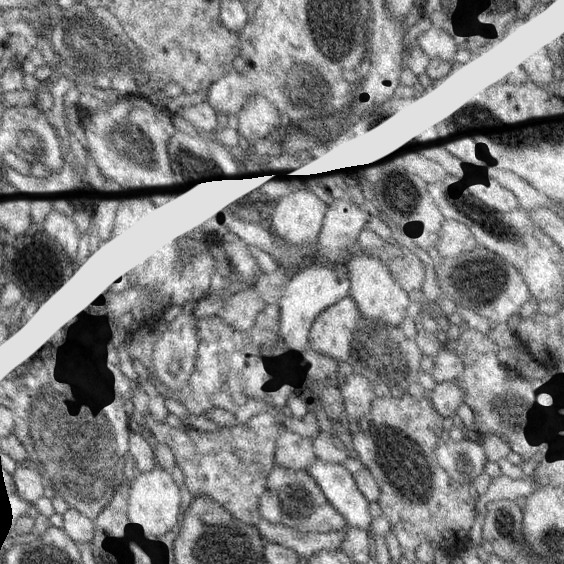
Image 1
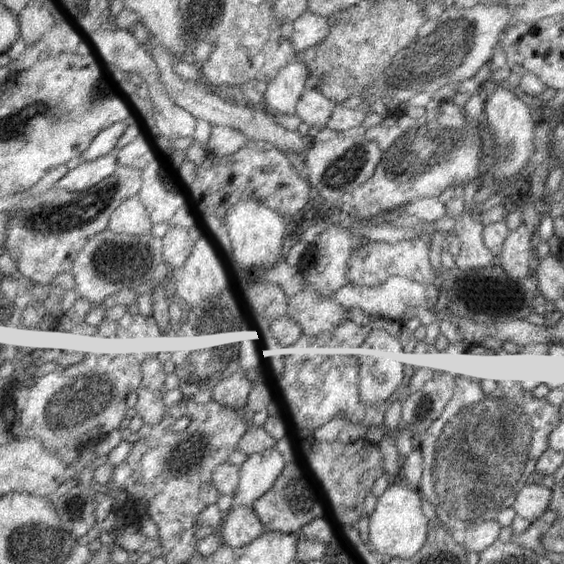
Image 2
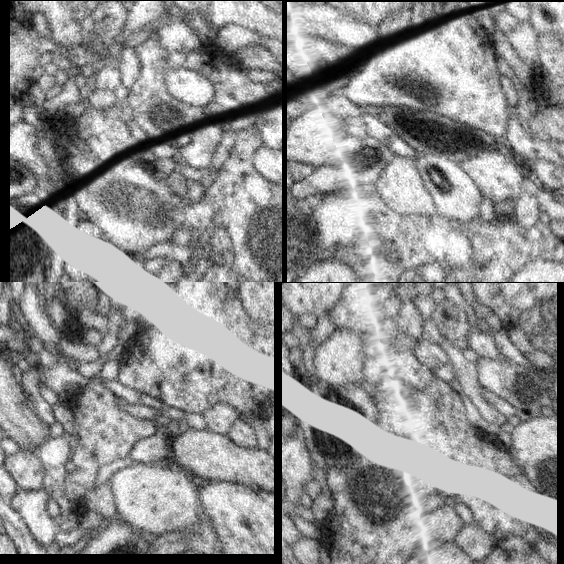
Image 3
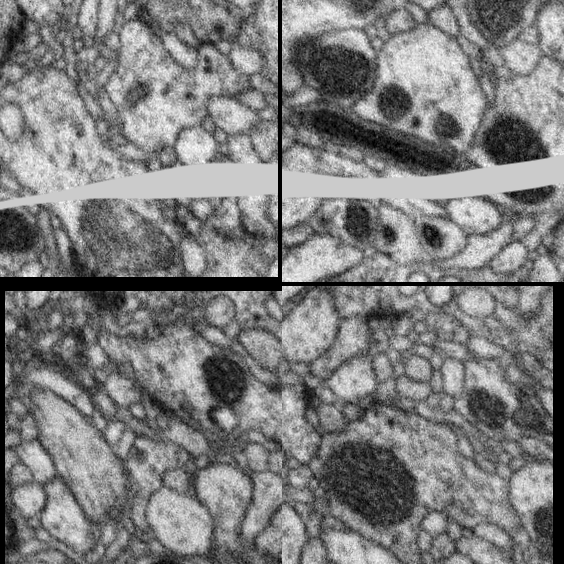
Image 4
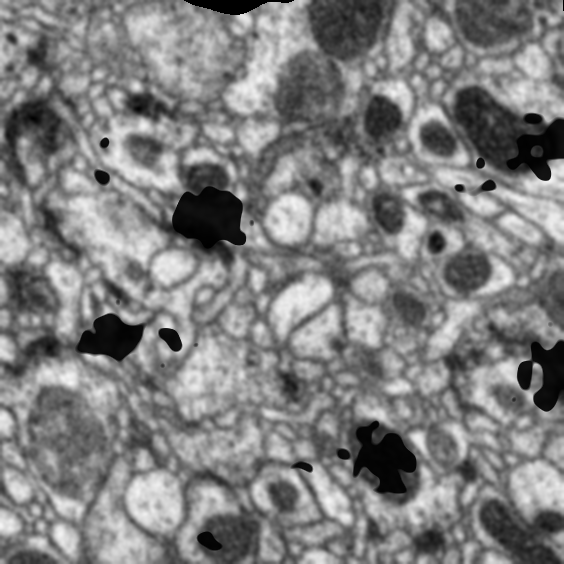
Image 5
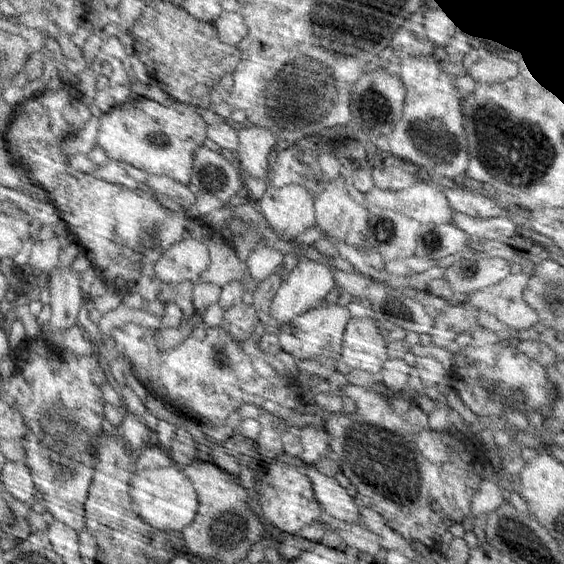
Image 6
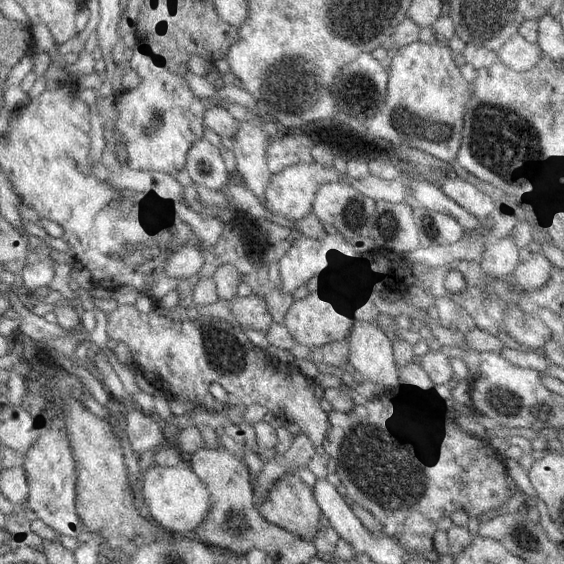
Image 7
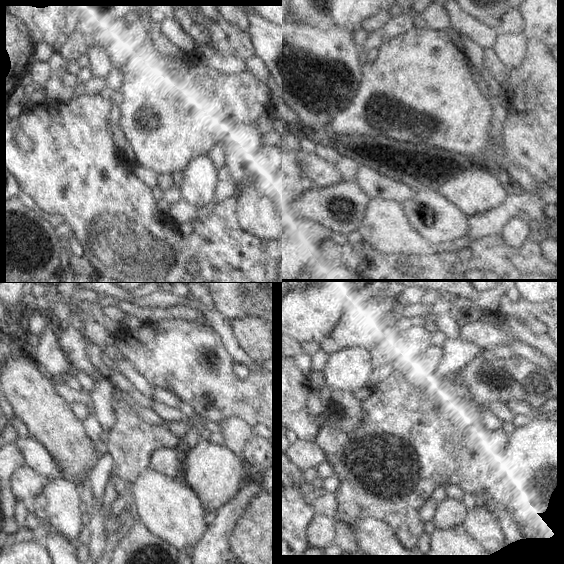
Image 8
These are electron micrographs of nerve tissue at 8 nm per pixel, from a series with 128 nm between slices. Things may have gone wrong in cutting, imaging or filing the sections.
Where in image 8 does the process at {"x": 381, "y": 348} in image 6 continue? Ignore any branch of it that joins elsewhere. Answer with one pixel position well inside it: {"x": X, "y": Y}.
{"x": 349, "y": 370}

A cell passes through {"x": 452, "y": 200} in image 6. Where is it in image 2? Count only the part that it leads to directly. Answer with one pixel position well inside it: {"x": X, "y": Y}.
{"x": 90, "y": 174}

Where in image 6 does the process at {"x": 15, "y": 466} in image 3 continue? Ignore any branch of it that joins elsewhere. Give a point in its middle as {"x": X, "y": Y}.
{"x": 9, "y": 423}

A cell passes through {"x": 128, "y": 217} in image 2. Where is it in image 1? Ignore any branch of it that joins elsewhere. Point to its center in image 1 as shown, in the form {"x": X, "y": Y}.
{"x": 454, "y": 238}

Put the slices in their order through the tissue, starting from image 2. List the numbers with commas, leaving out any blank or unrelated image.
2, 1, 5, 6, 7, 4, 8, 3

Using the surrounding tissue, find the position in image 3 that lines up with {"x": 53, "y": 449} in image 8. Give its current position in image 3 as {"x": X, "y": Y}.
{"x": 32, "y": 454}

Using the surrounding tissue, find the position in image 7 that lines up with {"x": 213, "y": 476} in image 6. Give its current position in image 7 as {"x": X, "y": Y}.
{"x": 222, "y": 475}

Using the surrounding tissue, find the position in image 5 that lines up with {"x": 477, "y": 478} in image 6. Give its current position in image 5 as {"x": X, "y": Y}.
{"x": 470, "y": 477}

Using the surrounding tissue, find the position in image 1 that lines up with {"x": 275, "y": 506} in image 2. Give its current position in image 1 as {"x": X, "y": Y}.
{"x": 327, "y": 516}

